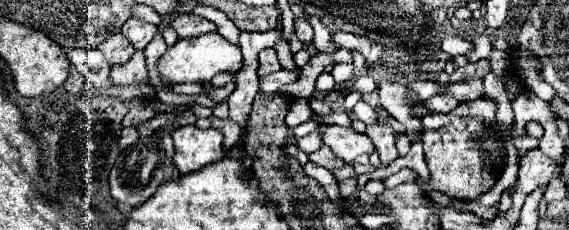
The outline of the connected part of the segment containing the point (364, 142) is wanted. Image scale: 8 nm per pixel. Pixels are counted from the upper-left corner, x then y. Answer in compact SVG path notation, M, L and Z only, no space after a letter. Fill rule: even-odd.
M325 126L319 130L323 144L333 150L337 158L341 158L345 164L353 164L357 156L371 154L373 144L367 134L357 134L353 128L341 128L341 126Z

